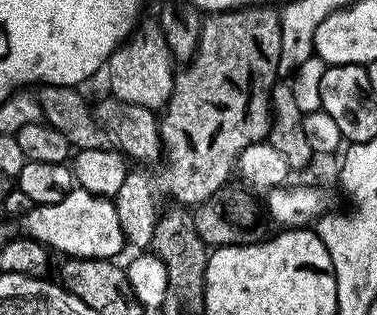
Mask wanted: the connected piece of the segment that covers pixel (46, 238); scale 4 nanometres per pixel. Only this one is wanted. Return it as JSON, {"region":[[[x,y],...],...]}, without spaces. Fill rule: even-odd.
{"region":[[[81,189],[68,193],[68,197],[64,197],[64,201],[56,201],[56,205],[35,205],[27,215],[21,216],[20,223],[26,226],[27,236],[44,244],[51,252],[59,251],[62,257],[114,261],[118,259],[122,247],[127,246],[126,235],[120,229],[120,217],[116,217],[113,202]]]}

